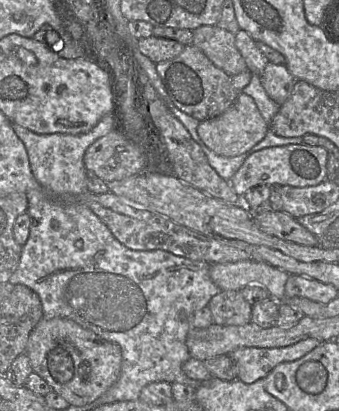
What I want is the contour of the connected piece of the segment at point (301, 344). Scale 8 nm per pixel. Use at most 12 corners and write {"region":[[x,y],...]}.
{"region":[[308,338],[286,347],[242,347],[228,355],[246,384],[320,344]]}

